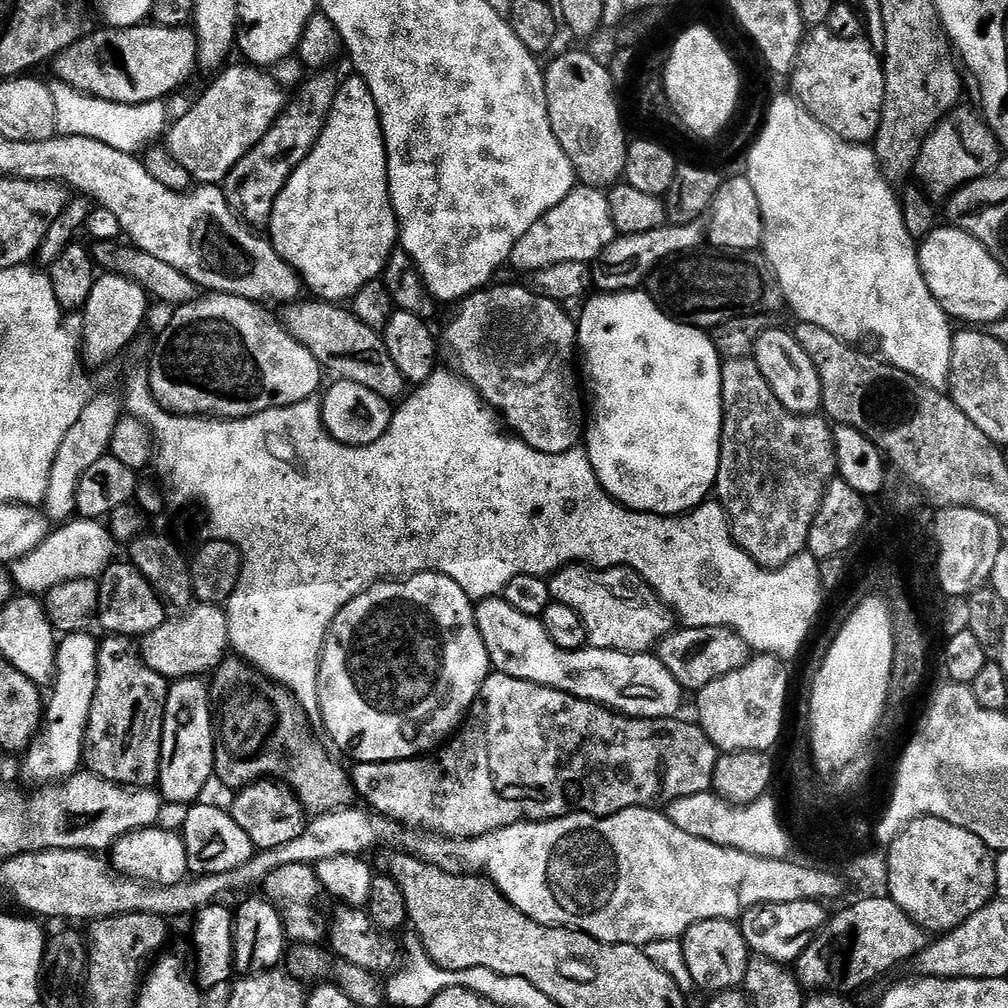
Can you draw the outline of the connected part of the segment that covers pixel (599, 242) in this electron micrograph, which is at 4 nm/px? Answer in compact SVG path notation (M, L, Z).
M577 186L554 210L550 210L514 246L511 267L535 274L556 264L578 262L588 264L599 261L610 245L618 238L616 223L612 217L612 202L599 187Z

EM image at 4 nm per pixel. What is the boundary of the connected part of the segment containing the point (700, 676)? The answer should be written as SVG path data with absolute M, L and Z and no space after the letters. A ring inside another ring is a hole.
M681 627L664 637L658 645L658 655L675 672L688 690L705 688L710 682L738 670L750 659L748 643L731 628Z

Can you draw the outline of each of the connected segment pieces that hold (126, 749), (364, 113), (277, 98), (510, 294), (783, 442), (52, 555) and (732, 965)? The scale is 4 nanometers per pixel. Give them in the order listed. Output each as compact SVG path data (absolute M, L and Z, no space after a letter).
M108 638L100 644L100 666L92 713L88 719L90 764L95 775L121 786L152 788L160 778L160 751L164 745L164 715L169 681L153 672L139 655L128 653L129 641Z
M352 74L349 80L341 83L327 126L313 152L286 182L270 217L283 257L299 273L307 291L317 292L321 301L351 301L367 284L375 284L381 279L392 251L397 251L400 222L392 209L389 163L390 153L388 143L384 141L384 127L380 125L380 111L368 89L368 81L359 74Z
M241 64L226 69L220 78L210 85L197 100L196 104L176 122L171 125L166 141L169 154L191 176L191 179L199 185L221 185L224 178L239 164L246 160L247 156L261 140L277 124L285 113L286 101L284 102L285 89L279 81L276 81L259 67Z
M499 284L473 292L459 305L460 313L448 328L448 348L456 359L459 375L484 397L489 408L499 413L515 435L547 456L561 456L577 447L586 432L586 396L578 371L577 321L558 299L520 284Z
M724 372L724 403L726 405L726 415L724 417L724 434L720 454L720 473L716 479L714 492L722 501L731 517L737 544L739 544L757 564L762 565L763 568L775 570L782 567L783 564L788 564L793 558L801 555L801 553L807 549L810 530L814 526L814 518L822 506L822 498L826 494L828 485L832 483L834 477L837 475L838 469L836 466L836 441L834 439L833 429L831 427L828 429L829 421L827 419L824 419L825 421L820 420L821 417L819 415L786 418L786 414L784 414L782 410L780 410L780 412L774 410L774 402L772 402L772 406L768 408L769 390L766 390L767 385L768 384L762 384L762 382L760 382L760 386L758 386L758 384L746 384L746 382L740 380L740 376L736 376L736 372L734 372L734 378L732 378L732 372Z
M79 517L57 527L43 540L42 545L9 565L14 586L24 594L40 594L43 588L44 592L67 582L82 582L84 578L99 579L113 563L112 555L116 552L117 544L113 533L108 533L104 523L98 518Z
M703 920L690 926L682 937L684 943L683 967L688 968L690 978L697 989L705 988L708 994L736 990L741 987L744 976L749 975L750 949L744 941L744 934L739 923L731 920Z

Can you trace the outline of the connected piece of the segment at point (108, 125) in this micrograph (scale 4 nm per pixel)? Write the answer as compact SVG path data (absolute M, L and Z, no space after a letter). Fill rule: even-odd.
M76 92L70 94L66 104L68 109L59 109L56 116L57 131L61 135L92 137L120 152L133 155L143 151L150 144L150 140L160 136L162 138L170 122L167 103L161 100L142 104L122 104Z

